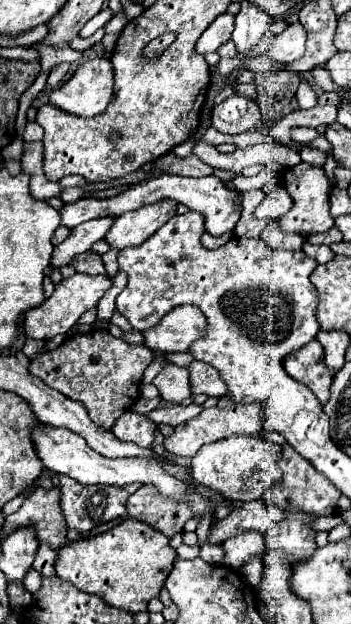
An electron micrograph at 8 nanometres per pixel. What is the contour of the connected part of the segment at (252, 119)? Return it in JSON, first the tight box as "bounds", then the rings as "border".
{"bounds":[213,95,261,133],"border":[[[231,95],[213,107],[213,127],[221,133],[245,133],[261,125],[261,109],[255,99]]]}

